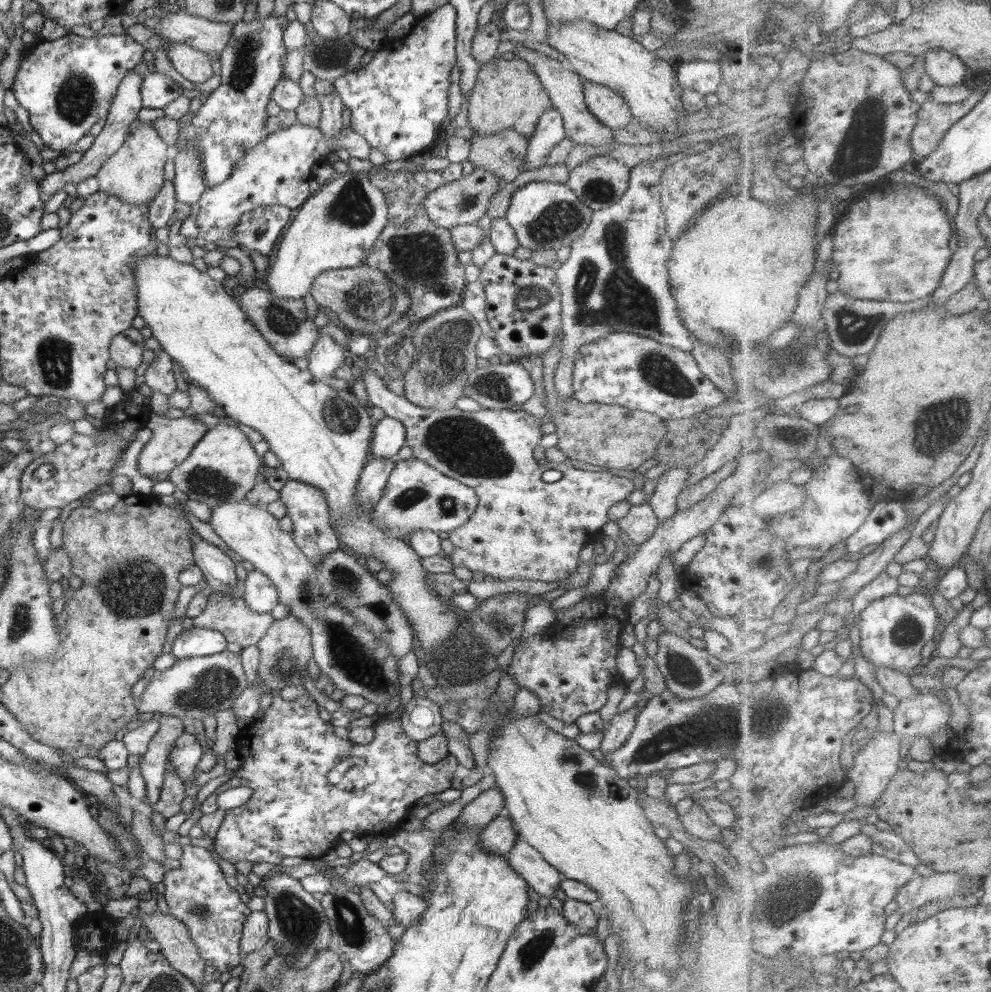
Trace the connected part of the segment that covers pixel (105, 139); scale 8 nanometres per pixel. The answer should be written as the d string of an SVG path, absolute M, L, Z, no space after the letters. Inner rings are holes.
M135 68L128 71L124 80L119 84L117 93L109 108L109 114L105 116L103 130L95 136L93 144L88 150L83 152L83 156L78 163L70 165L62 171L56 170L50 174L45 174L44 178L39 181L39 187L42 188L42 194L52 196L52 194L59 190L67 190L66 186L67 184L71 184L71 182L79 183L86 180L86 178L90 178L90 176L95 176L100 168L102 168L102 165L118 152L118 149L122 146L122 143L126 140L126 137L130 132L128 126L138 118L140 109L143 107L140 86L142 79L143 78L138 76L138 73L135 72Z

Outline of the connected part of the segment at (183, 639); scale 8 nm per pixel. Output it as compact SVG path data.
M193 626L183 631L171 644L171 653L175 658L194 658L212 656L226 650L227 640L217 630Z

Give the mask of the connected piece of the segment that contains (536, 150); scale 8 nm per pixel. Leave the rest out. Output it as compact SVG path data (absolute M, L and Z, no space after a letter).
M551 106L538 119L534 134L528 139L523 170L540 168L547 164L550 151L567 138L561 114Z

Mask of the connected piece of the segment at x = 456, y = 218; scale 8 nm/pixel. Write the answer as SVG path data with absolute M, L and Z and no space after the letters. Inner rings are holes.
M475 168L470 175L464 175L460 180L433 190L423 200L423 207L430 222L436 227L452 230L461 225L476 225L478 220L486 215L490 198L501 187L502 184L497 176L490 174L488 170Z

